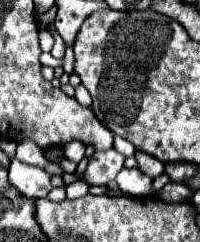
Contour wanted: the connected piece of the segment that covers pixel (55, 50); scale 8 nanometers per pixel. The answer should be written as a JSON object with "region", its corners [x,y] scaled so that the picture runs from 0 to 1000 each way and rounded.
{"region":[[[255,95],[235,120],[250,124],[250,132],[260,132],[260,145],[270,149],[270,165],[275,165],[270,190],[260,198],[260,215],[250,215],[250,223],[260,223],[270,240],[320,240],[325,182],[305,149],[275,124],[270,95]]]}

